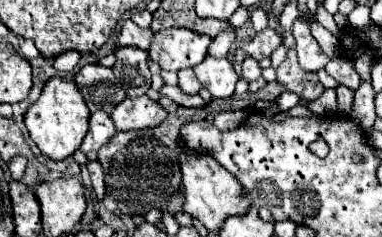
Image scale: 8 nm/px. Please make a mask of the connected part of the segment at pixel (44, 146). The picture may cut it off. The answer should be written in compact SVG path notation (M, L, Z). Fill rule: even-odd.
M51 77L45 83L39 101L27 109L25 127L43 155L47 155L51 159L65 159L81 147L81 141L89 127L89 115L91 115L91 111L87 109L73 79Z

